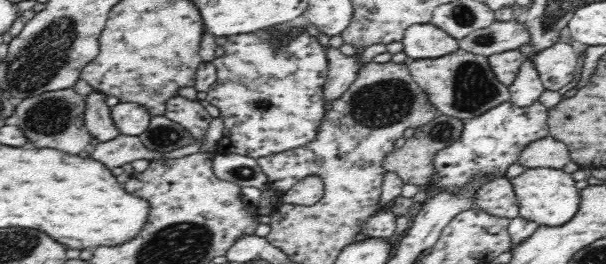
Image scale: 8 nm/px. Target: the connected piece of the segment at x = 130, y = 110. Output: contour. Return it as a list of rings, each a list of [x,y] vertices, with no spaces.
[[[119,102],[111,107],[111,117],[121,134],[138,136],[147,131],[152,115],[144,105]]]

